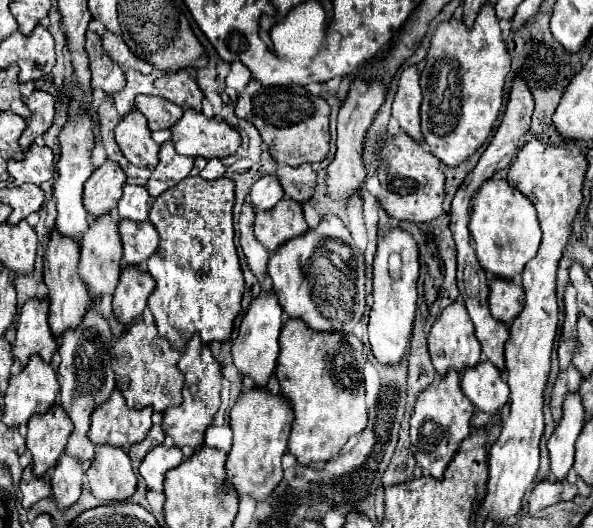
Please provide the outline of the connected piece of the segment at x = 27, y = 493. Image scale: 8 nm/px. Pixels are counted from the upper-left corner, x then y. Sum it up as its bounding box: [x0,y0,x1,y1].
[20,468,50,508]

